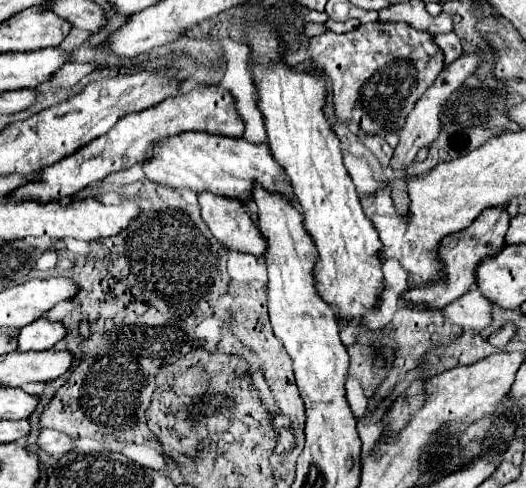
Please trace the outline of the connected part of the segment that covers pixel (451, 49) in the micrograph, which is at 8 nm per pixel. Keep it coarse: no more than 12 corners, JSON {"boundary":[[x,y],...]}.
{"boundary":[[455,33],[435,35],[447,65],[461,55],[461,41]]}

